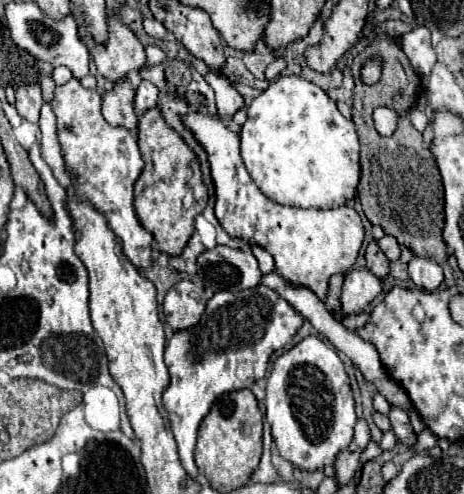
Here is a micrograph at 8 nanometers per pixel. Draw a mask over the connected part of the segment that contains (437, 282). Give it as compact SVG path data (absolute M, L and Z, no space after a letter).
M415 256L409 262L409 276L411 280L423 290L435 290L443 284L443 270L435 260Z

